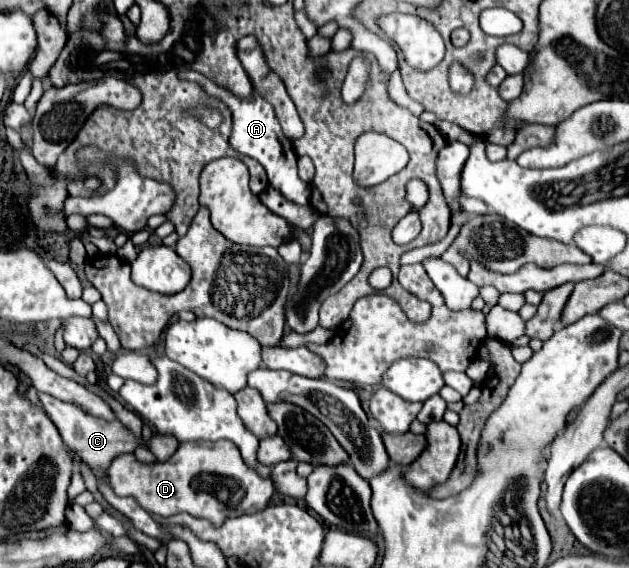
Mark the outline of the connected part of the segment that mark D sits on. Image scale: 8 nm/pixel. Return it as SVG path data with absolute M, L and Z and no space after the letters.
M191 441L181 443L167 461L141 463L133 453L115 457L107 469L107 481L117 495L133 497L145 511L157 515L189 513L221 527L225 519L257 513L271 501L275 487L259 477L241 457L231 441Z

